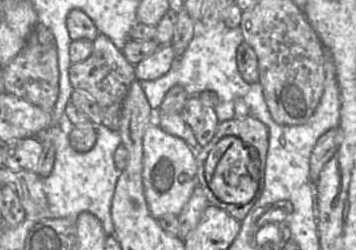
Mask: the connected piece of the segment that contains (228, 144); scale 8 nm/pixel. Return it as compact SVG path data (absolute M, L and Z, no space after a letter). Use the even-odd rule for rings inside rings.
M225 136L209 152L205 161L205 179L208 187L222 202L235 205L248 203L259 186L259 171L250 157L245 143L235 136Z

